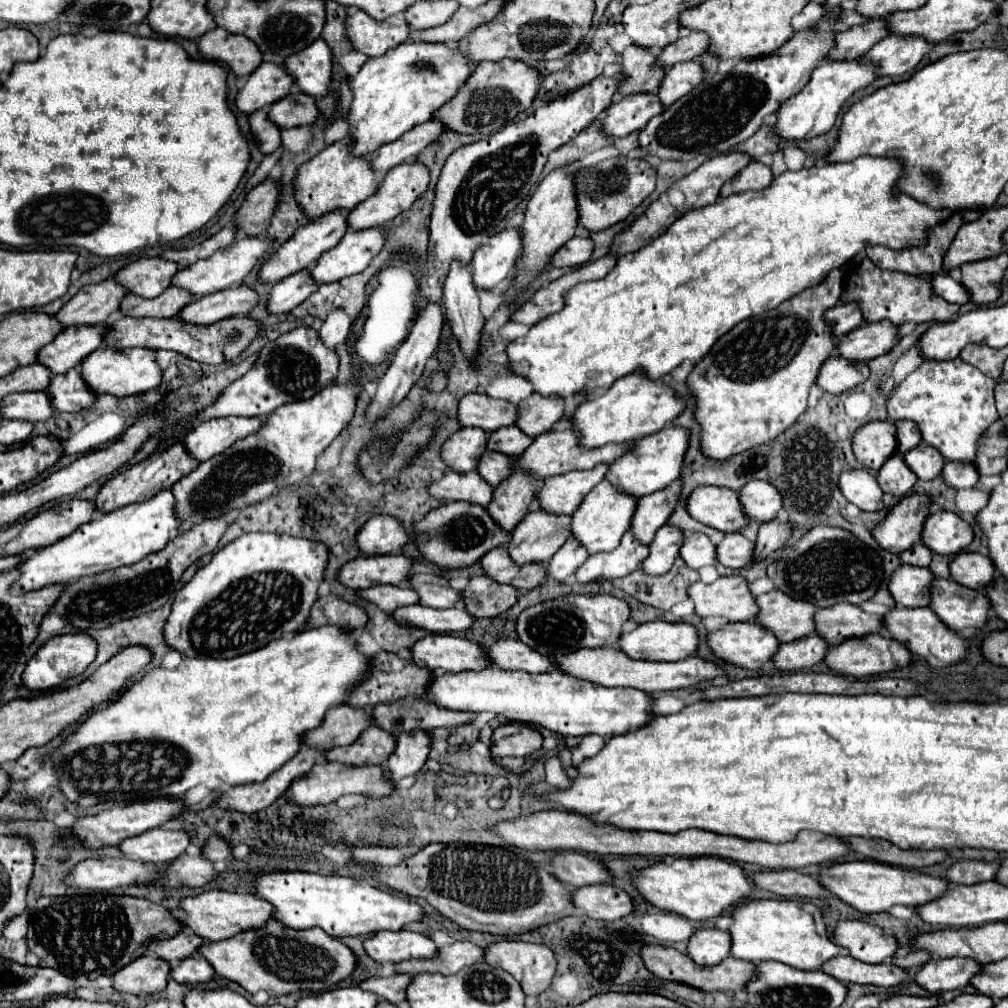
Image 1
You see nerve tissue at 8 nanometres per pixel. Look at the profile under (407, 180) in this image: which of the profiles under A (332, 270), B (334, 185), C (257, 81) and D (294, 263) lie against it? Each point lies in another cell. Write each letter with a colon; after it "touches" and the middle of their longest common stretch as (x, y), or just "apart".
A: touches (363, 229)
B: touches (369, 196)
C: apart
D: touches (346, 221)

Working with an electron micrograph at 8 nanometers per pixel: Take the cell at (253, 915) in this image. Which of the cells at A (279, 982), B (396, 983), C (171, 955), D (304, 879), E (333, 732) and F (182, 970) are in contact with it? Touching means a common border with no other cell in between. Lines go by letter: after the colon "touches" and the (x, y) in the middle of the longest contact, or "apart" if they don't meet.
A: touches (238, 931)
B: apart
C: touches (194, 933)
D: touches (266, 901)
E: apart
F: apart

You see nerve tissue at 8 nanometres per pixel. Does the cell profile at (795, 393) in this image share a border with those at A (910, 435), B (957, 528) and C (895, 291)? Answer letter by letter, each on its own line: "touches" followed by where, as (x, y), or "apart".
A: apart
B: apart
C: touches (844, 287)

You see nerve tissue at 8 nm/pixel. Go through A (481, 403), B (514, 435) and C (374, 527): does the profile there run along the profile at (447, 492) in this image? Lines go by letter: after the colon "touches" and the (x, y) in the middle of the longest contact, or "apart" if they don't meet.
A: apart
B: apart
C: apart

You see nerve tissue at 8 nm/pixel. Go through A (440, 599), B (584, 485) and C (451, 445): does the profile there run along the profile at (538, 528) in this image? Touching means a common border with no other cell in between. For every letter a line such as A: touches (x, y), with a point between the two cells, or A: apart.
A: apart
B: touches (550, 511)
C: apart

